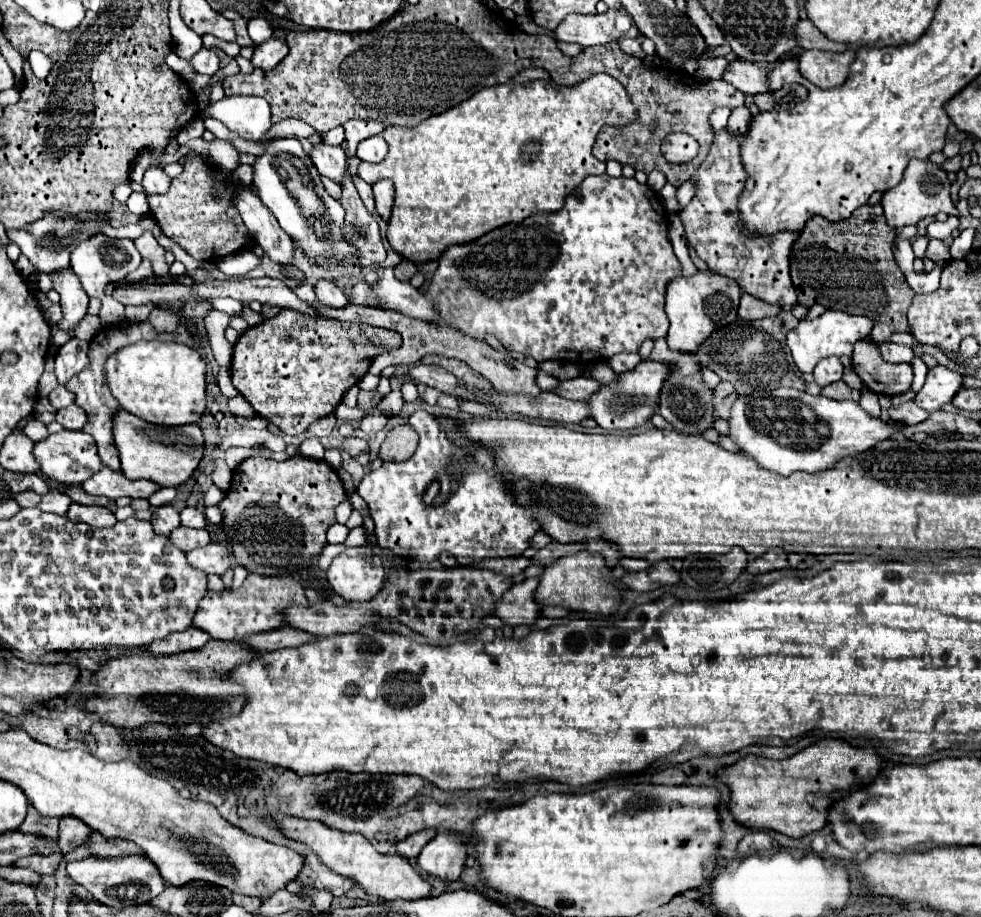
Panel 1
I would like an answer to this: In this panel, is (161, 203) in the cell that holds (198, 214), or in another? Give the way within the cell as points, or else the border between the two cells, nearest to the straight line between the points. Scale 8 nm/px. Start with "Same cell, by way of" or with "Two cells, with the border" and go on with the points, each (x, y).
Same cell, by way of (179, 212)

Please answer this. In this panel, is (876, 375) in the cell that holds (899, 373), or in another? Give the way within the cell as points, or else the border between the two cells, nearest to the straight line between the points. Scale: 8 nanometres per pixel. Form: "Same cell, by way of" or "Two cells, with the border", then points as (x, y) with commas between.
Same cell, by way of (887, 370)

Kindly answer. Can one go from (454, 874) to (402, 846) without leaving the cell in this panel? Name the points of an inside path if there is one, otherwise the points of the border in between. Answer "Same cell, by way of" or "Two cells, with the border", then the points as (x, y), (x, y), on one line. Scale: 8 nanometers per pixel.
Two cells, with the border (414, 862), (424, 849), (424, 846), (439, 833)

